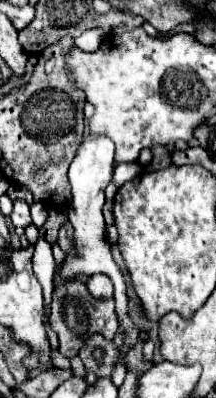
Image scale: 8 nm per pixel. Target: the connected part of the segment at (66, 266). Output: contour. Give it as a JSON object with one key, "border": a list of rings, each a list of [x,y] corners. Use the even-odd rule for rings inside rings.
{"border":[[[89,135],[71,167],[69,167],[69,183],[73,187],[73,201],[71,201],[71,209],[69,209],[69,221],[73,223],[73,255],[65,255],[63,263],[59,265],[59,275],[55,277],[55,283],[69,283],[73,279],[77,279],[79,275],[85,275],[85,277],[91,277],[95,273],[105,273],[111,277],[113,285],[115,285],[115,303],[117,303],[117,319],[119,319],[119,331],[123,333],[123,357],[125,353],[137,343],[139,339],[139,327],[135,325],[135,321],[131,319],[129,315],[129,301],[127,301],[127,295],[125,295],[125,279],[123,279],[123,273],[119,271],[117,263],[113,261],[111,257],[111,249],[109,249],[109,243],[105,241],[105,219],[103,219],[103,205],[105,205],[105,187],[107,183],[111,181],[113,177],[113,151],[115,151],[115,145],[111,143],[109,137],[93,137]]]}

